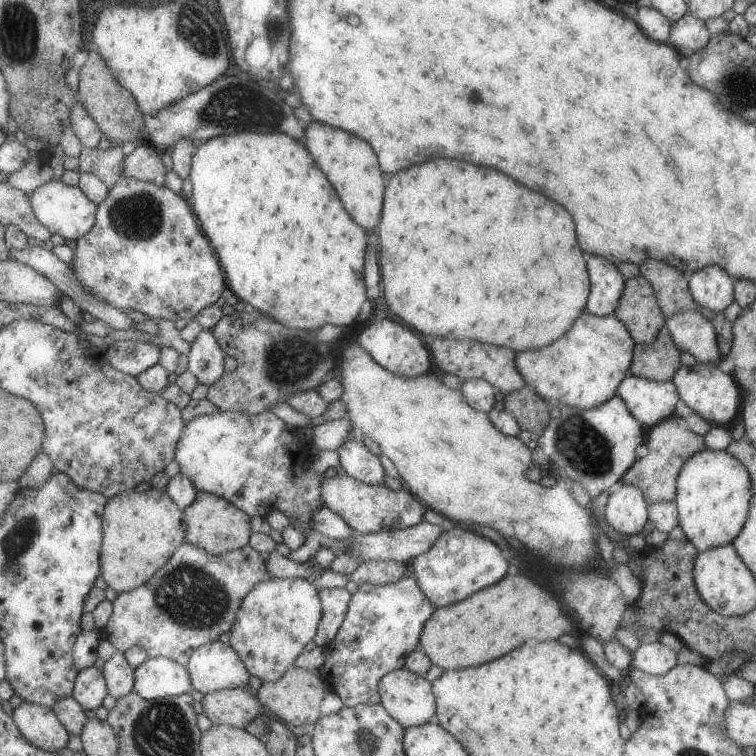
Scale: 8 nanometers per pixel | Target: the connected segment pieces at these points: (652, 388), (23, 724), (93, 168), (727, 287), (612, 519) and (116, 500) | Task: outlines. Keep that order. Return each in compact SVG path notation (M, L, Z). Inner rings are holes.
M630 374L619 384L617 394L625 400L629 411L647 430L674 417L676 402L680 400L673 381L659 383Z
M23 701L11 716L22 736L36 748L55 753L70 740L67 728L58 720L53 709Z
M113 145L103 151L83 147L79 156L79 172L97 176L108 186L114 184L123 174L123 162L126 156L122 145Z
M712 265L687 274L691 295L699 307L723 313L735 301L734 278Z
M619 482L610 490L610 498L605 508L605 518L620 534L628 536L644 535L644 524L649 519L649 504L644 493L635 486Z
M151 487L144 492L126 491L111 499L103 516L101 576L116 592L130 592L156 574L174 551L185 542L185 511L168 496L166 490Z

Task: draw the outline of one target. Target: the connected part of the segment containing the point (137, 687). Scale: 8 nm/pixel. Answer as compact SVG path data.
M166 657L148 658L135 668L133 690L142 698L180 696L192 688L188 669Z

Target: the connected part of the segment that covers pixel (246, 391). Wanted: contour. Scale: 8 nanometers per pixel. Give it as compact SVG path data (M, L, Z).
M258 310L252 314L236 311L233 314L224 315L212 328L212 332L225 354L237 360L237 367L230 373L225 371L208 389L207 399L220 411L238 411L251 415L263 413L271 410L271 406L278 401L287 402L287 398L294 393L316 389L324 380L333 379L339 371L339 343L320 342L314 338L311 331L282 326L277 320L258 312Z

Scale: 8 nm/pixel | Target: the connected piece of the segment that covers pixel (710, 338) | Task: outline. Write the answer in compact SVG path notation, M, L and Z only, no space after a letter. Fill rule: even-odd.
M684 311L668 317L665 321L675 345L689 352L698 363L718 365L723 356L712 322L696 311Z

